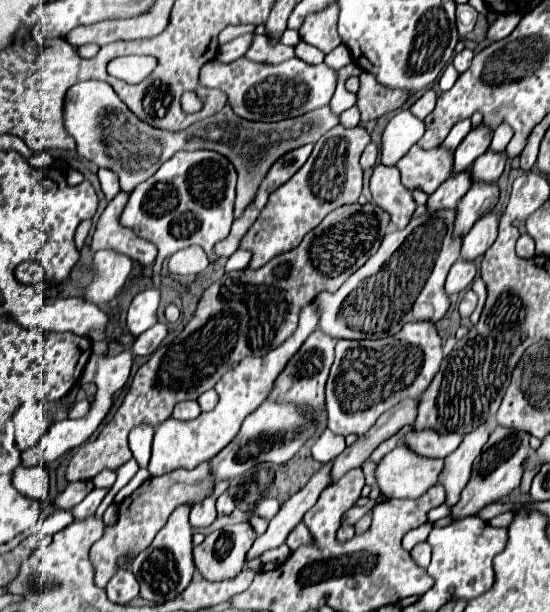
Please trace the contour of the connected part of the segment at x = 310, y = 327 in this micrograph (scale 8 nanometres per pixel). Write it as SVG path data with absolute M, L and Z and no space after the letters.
M310 303L308 307L304 307L304 311L300 315L300 325L298 325L296 333L288 341L284 341L284 345L276 347L274 351L266 353L264 357L246 357L238 365L234 365L234 369L230 369L226 375L222 376L214 387L220 396L214 411L202 413L200 417L196 417L192 421L176 421L176 419L170 417L164 423L160 423L158 429L154 431L152 459L150 459L150 465L148 465L150 475L158 477L158 475L170 473L170 471L180 469L180 467L194 469L198 463L212 459L220 449L224 449L236 437L244 417L250 415L266 399L268 389L272 387L274 379L284 369L288 359L306 341L308 333L312 333L316 329L316 323L318 323L316 305Z

